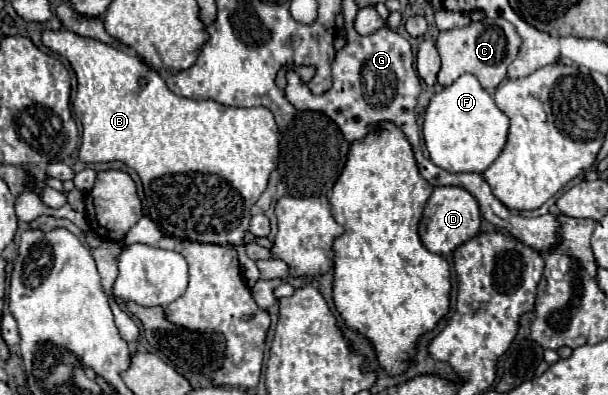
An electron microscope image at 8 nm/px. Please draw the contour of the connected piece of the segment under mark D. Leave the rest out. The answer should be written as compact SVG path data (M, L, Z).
M436 186L420 220L420 238L430 252L448 254L478 234L480 220L478 202L468 190L460 186Z

